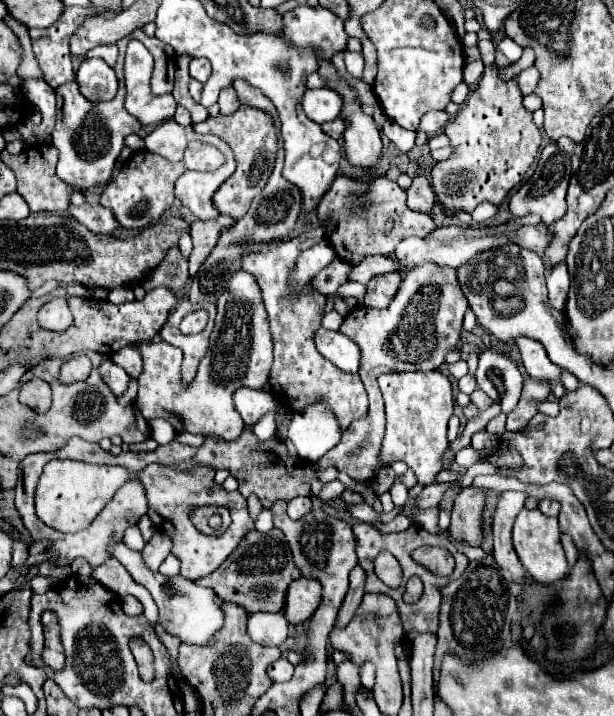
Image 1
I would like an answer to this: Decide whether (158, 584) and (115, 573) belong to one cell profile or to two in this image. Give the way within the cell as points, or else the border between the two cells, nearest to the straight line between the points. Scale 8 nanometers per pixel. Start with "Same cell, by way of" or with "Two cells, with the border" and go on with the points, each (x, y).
Two cells, with the border (111, 556), (128, 570), (128, 573), (130, 573), (136, 583), (144, 586), (150, 592), (159, 609), (158, 621)

